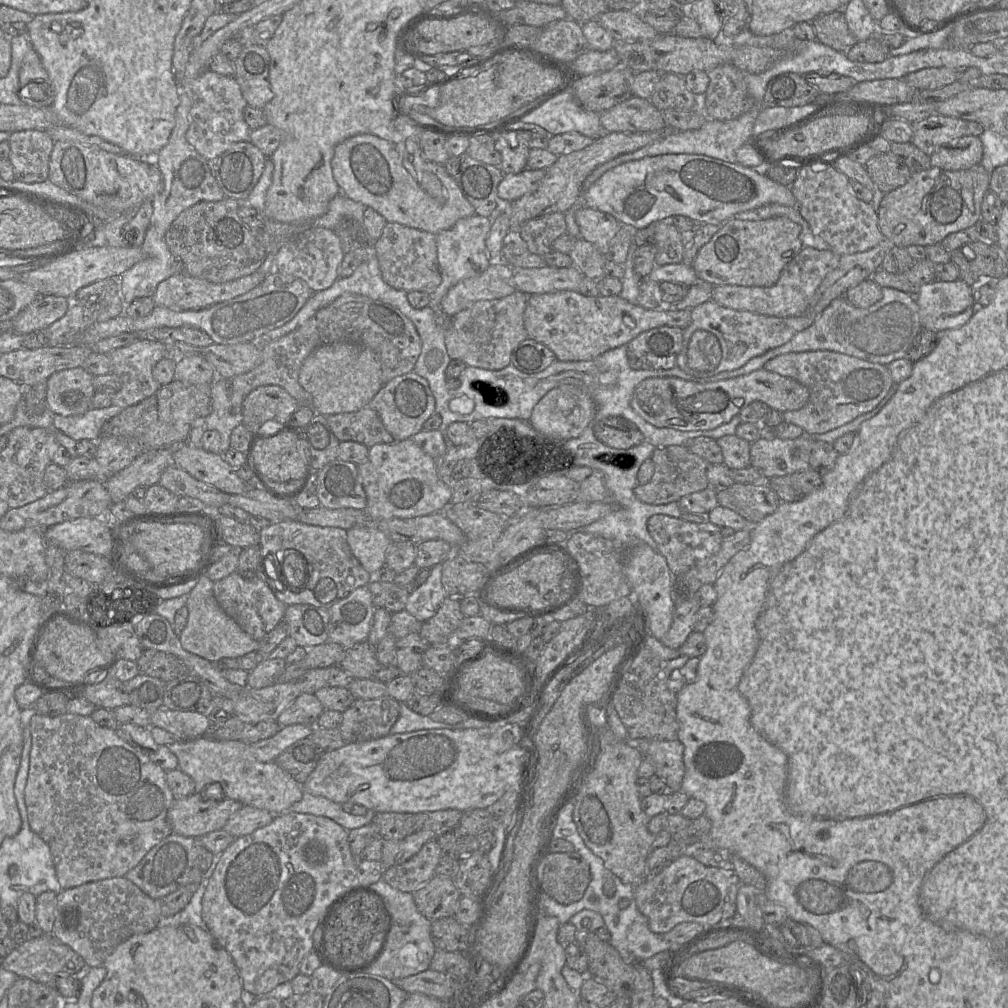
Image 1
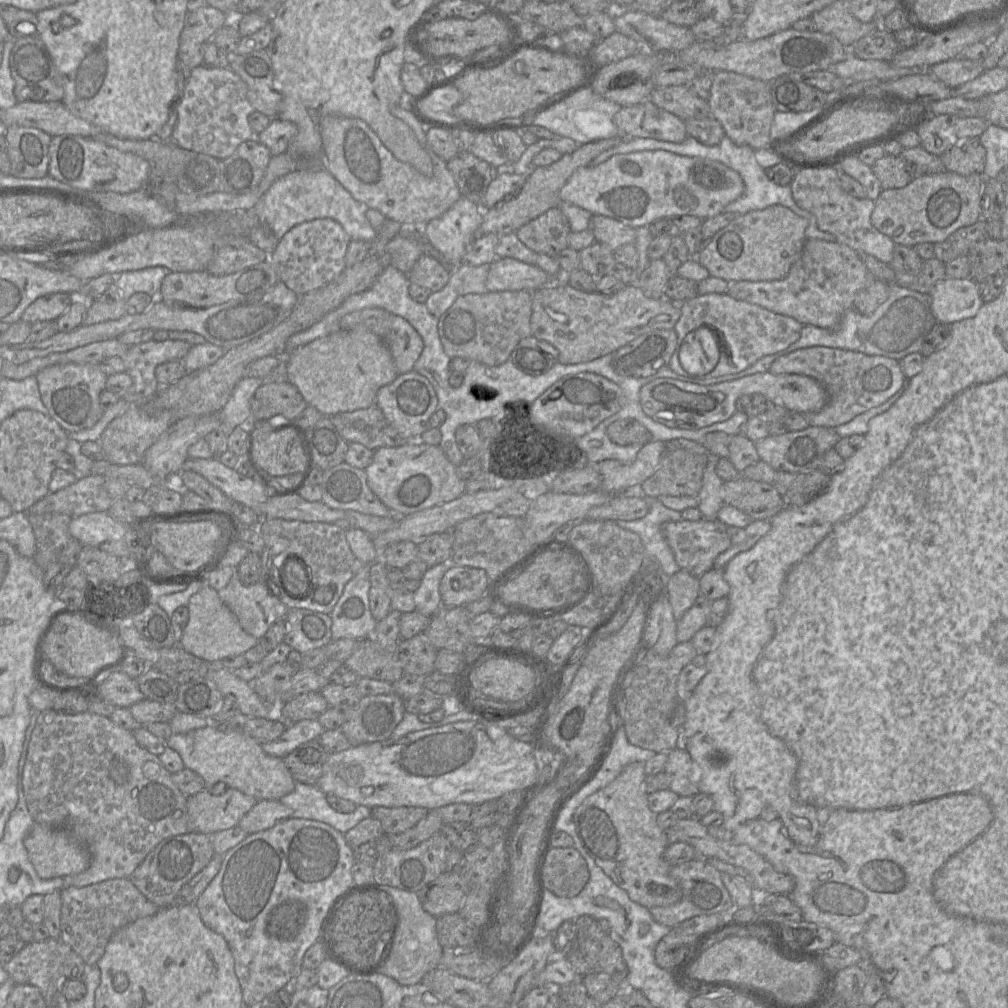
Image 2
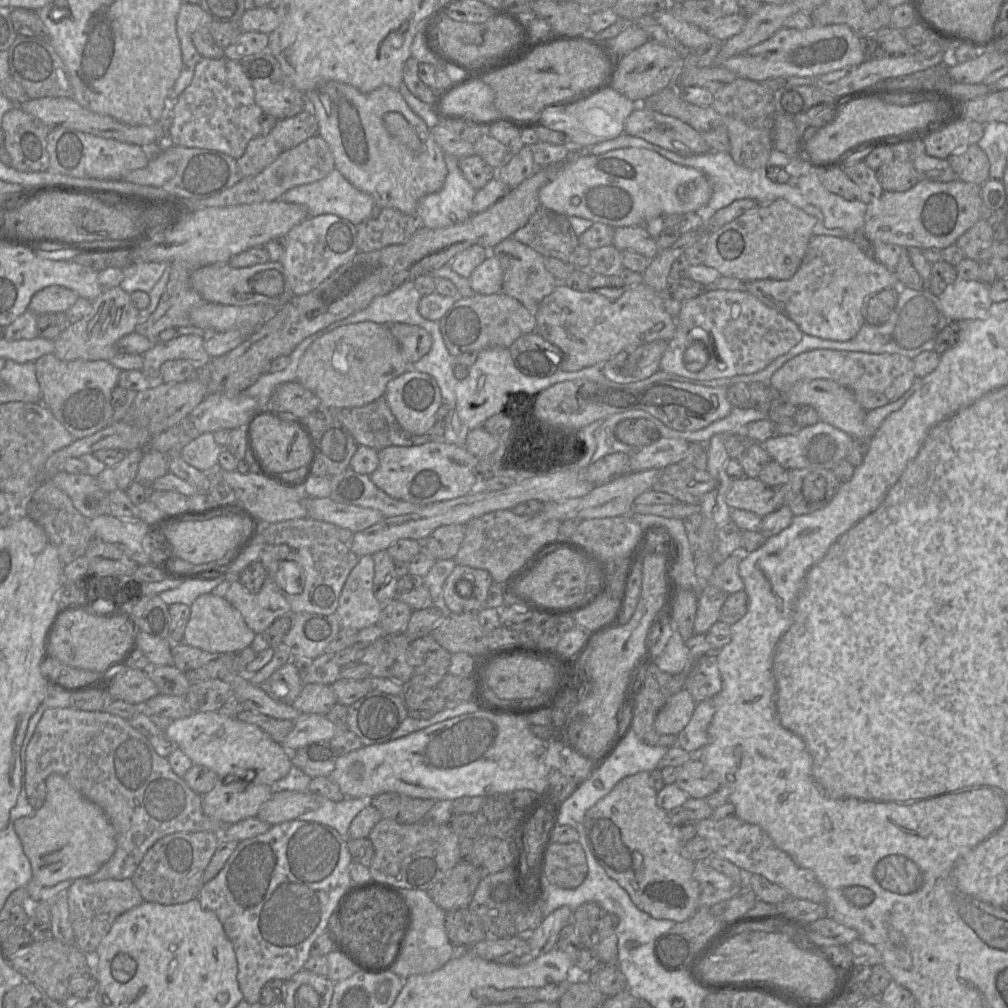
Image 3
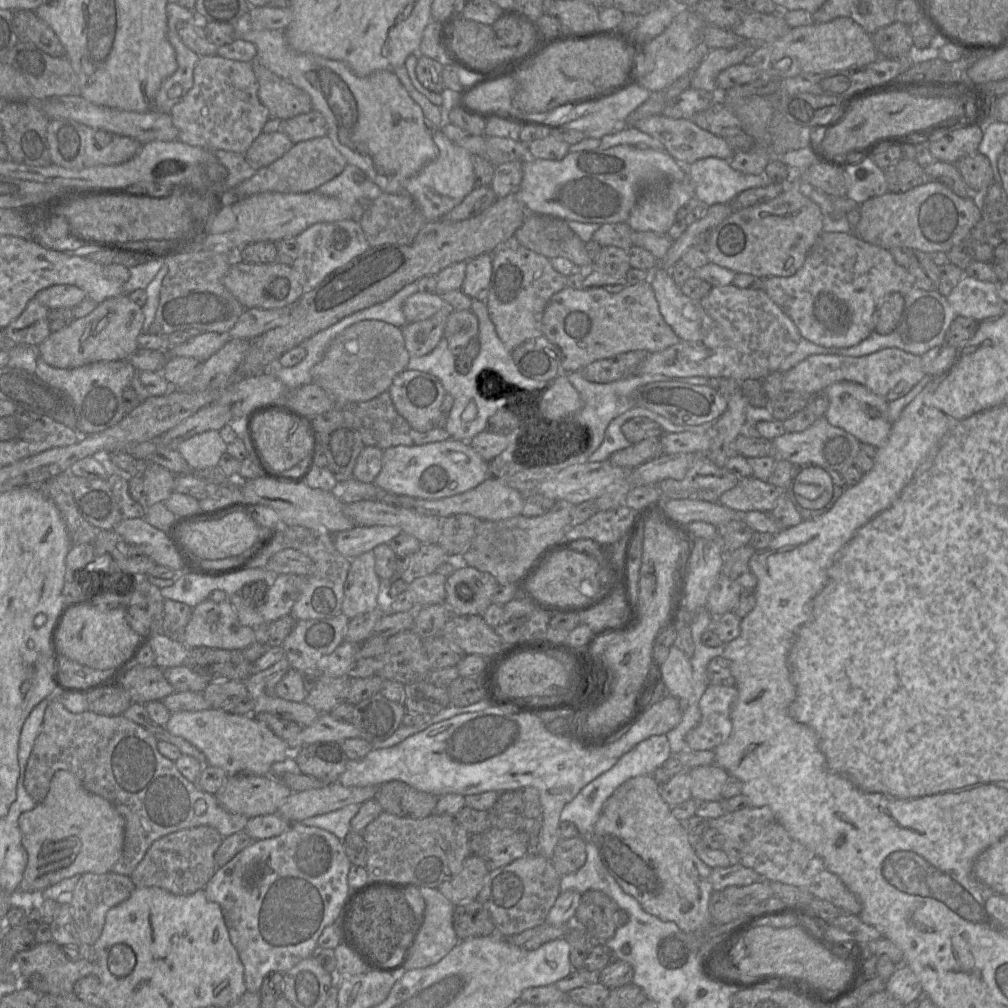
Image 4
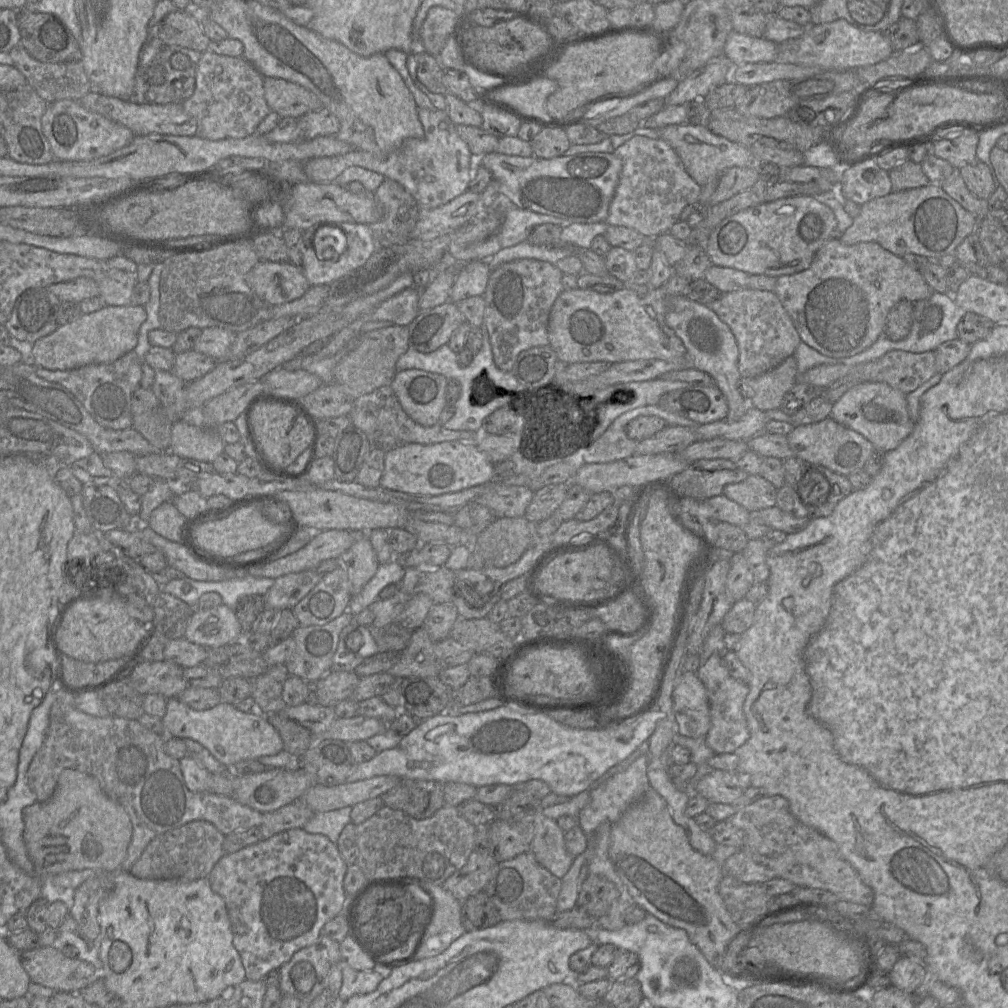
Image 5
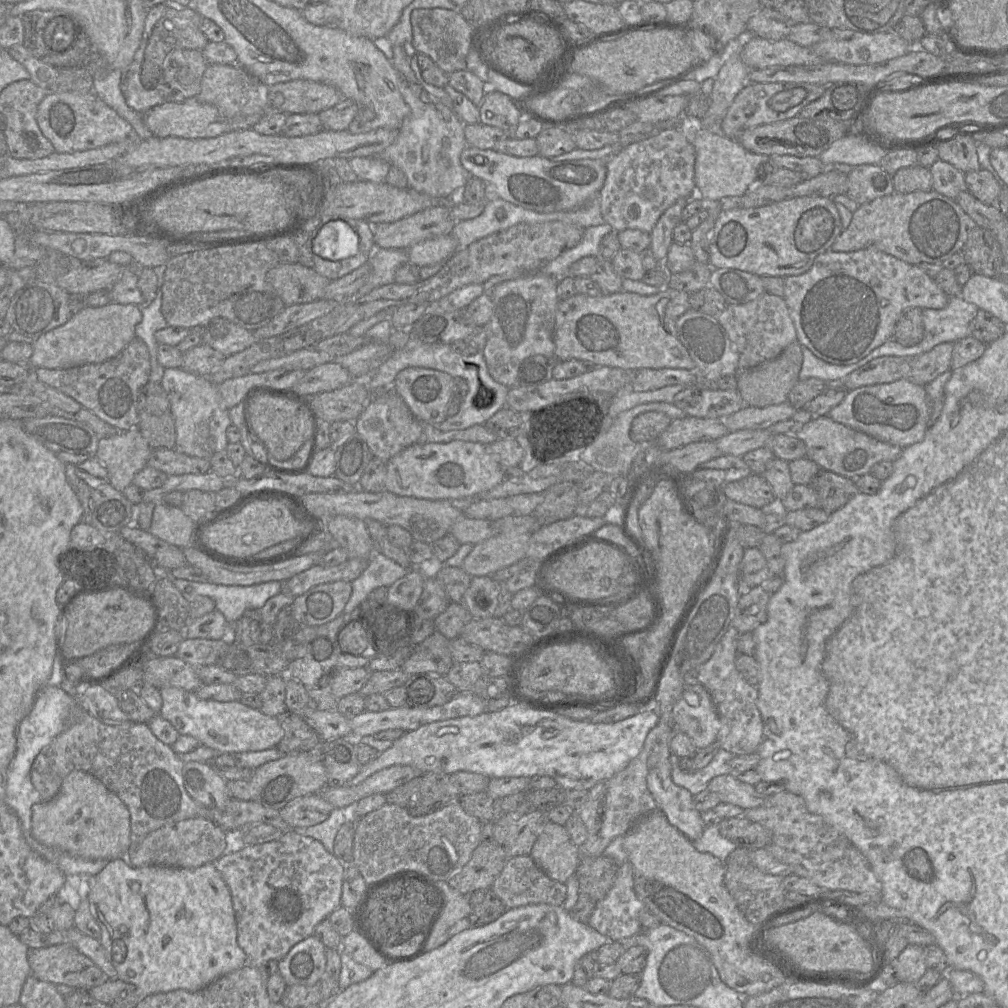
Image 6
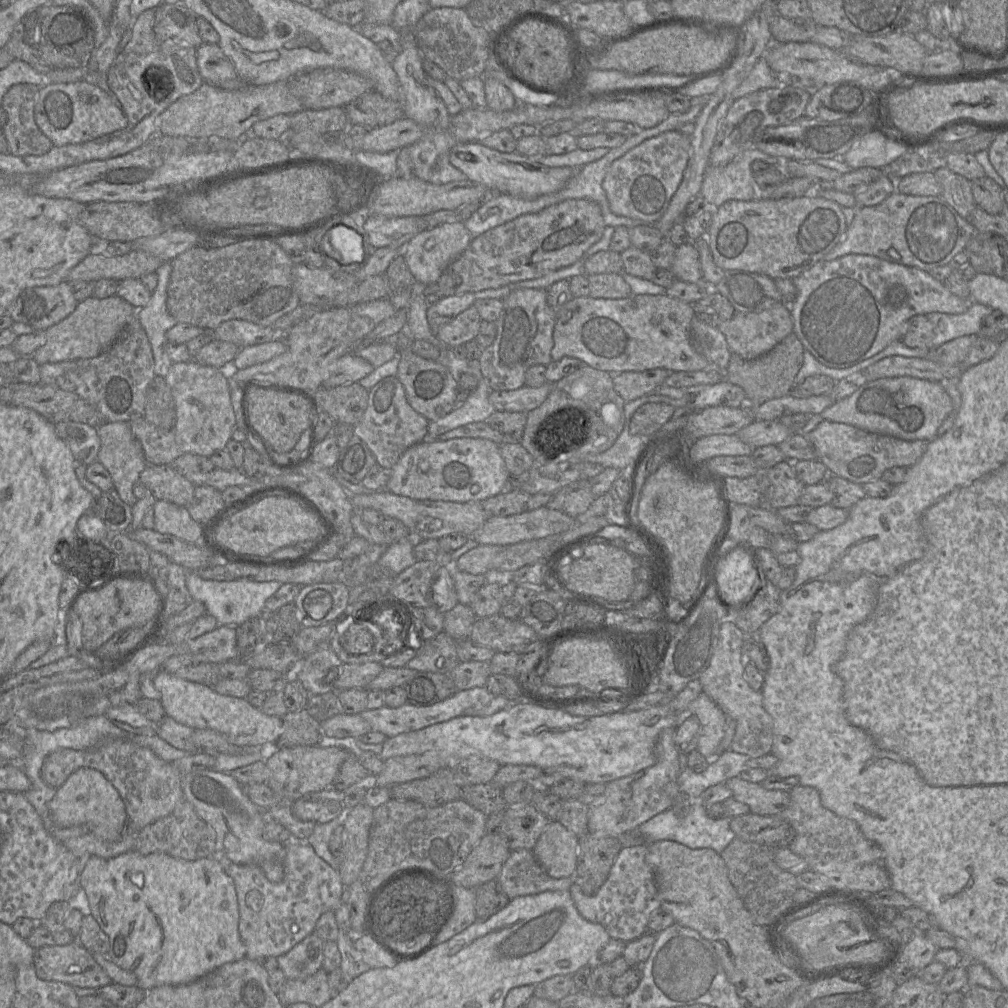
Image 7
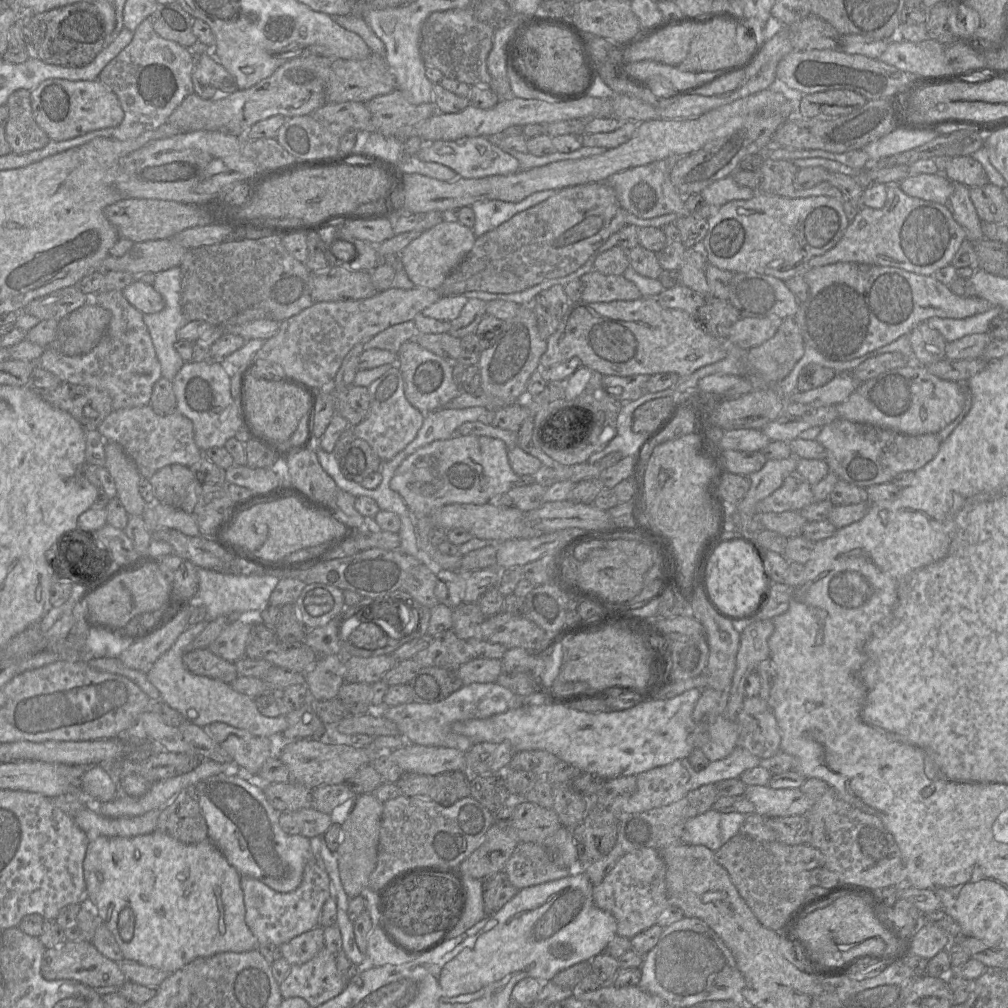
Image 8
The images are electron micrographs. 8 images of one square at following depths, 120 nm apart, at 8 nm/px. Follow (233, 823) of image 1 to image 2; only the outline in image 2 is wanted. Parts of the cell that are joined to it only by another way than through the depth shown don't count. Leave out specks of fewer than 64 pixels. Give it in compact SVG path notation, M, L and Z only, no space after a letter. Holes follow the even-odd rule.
M260 800L241 818L238 827L250 835L269 829L290 817L292 810L280 800Z

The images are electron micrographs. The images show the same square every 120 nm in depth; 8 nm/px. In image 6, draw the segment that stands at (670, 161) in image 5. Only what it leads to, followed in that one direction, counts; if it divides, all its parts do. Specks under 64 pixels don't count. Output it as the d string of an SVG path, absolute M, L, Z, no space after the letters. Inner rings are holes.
M689 126L687 131L680 128L664 128L646 140L629 144L606 164L606 168L606 179L599 192L601 214L605 223L609 224L616 232L638 229L651 233L661 215L677 200L690 199L696 195L695 150L690 142Z

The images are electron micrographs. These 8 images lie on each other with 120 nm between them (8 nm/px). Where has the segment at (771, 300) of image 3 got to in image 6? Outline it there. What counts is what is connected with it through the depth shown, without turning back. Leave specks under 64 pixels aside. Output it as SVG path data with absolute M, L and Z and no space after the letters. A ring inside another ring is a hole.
M876 246L852 252L831 249L818 255L805 273L784 278L784 300L797 332L797 341L821 360L839 366L854 364L890 339L901 313L908 308L944 309L949 297L933 278L913 265Z

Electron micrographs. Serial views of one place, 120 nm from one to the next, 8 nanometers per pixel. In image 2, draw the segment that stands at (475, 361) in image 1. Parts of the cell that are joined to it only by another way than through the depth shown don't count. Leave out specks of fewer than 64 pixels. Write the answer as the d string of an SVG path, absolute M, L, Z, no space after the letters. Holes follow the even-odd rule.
M498 291L460 296L439 317L438 332L445 353L489 366L506 362L517 344L532 336L532 293L534 291Z

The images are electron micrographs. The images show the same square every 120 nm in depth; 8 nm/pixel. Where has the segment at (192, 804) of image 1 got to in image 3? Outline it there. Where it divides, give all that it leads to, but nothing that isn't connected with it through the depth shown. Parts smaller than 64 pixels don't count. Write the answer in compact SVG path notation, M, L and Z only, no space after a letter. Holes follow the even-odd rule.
M219 779L211 791L202 795L202 811L224 825L231 825L256 817L260 807L273 793L272 785L247 780L224 783Z

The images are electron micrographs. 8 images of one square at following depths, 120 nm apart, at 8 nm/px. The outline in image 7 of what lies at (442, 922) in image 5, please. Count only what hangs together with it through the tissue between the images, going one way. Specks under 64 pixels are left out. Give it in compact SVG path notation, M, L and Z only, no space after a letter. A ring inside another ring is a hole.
M450 880L449 889L454 893L453 912L440 933L437 932L432 939L432 947L449 940L477 921L474 889L457 886Z

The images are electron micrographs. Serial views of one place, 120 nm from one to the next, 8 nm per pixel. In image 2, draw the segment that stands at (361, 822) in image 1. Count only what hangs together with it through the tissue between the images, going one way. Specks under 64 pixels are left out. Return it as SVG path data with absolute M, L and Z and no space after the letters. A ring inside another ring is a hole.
M296 782L293 791L280 801L292 810L292 818L315 820L332 826L342 834L363 819L372 816L371 809L359 805L353 812L340 813L328 803L326 794L317 785Z

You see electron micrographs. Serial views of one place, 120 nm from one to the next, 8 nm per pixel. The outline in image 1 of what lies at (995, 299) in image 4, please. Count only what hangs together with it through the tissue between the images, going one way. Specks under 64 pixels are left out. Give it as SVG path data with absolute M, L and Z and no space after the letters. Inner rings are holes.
M961 279L923 284L915 299L922 329L939 334L965 324L977 308L972 287Z

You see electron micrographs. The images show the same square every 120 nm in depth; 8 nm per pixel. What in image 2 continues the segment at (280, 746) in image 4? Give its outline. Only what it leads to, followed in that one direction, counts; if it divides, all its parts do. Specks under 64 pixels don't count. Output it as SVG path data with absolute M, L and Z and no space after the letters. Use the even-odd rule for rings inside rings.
M213 722L186 733L173 733L165 744L180 755L186 768L204 779L206 789L224 782L229 788L235 788L260 801L280 800L295 787L296 782L282 758L266 754L262 744L247 734L222 731Z

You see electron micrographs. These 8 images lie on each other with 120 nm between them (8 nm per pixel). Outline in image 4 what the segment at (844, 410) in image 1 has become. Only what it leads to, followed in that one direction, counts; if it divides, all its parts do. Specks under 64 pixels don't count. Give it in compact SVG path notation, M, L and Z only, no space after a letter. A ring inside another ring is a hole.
M885 348L863 357L811 355L783 374L782 388L783 391L814 395L833 383L854 382L893 402L905 396L925 375L920 356L898 348Z

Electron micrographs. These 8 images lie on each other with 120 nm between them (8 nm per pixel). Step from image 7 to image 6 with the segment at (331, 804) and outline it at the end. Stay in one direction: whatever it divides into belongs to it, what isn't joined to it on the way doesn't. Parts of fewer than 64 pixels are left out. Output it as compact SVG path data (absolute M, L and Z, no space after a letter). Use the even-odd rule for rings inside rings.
M320 794L298 798L279 810L292 830L304 830L325 821L335 808Z

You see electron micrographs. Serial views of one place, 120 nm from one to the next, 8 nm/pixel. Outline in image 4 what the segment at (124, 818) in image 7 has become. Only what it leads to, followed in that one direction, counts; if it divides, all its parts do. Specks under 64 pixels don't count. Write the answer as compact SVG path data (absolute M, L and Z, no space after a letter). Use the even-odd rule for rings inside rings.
M70 771L54 773L43 801L18 819L27 865L17 890L44 890L65 878L111 871L121 857L125 820L105 798L87 791Z

